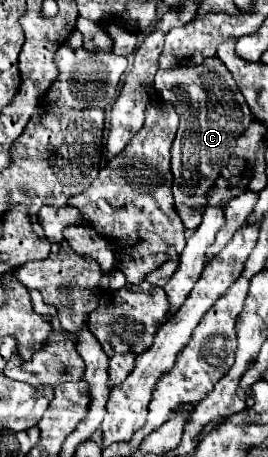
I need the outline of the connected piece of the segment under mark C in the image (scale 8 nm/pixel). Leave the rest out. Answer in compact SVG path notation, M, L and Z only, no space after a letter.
M206 59L200 67L176 67L158 71L154 87L164 101L176 107L180 113L180 129L172 145L172 173L174 173L174 201L178 215L186 229L196 229L206 209L206 195L214 187L222 167L226 167L238 137L252 121L252 113L244 103L242 93L234 85L230 71L216 63L218 59Z

